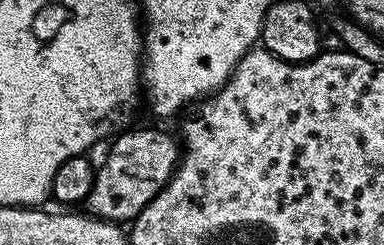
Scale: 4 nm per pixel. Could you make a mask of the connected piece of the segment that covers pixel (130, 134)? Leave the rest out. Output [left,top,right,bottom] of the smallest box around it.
[85,129,181,223]

